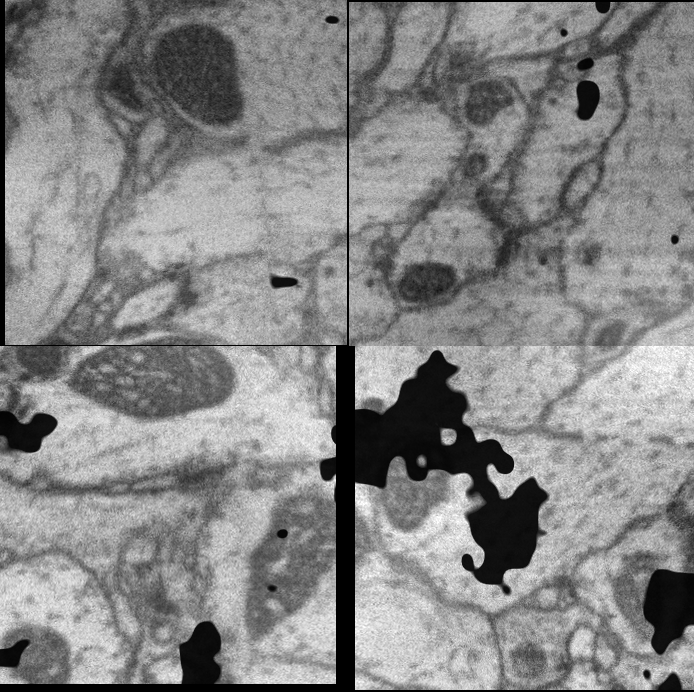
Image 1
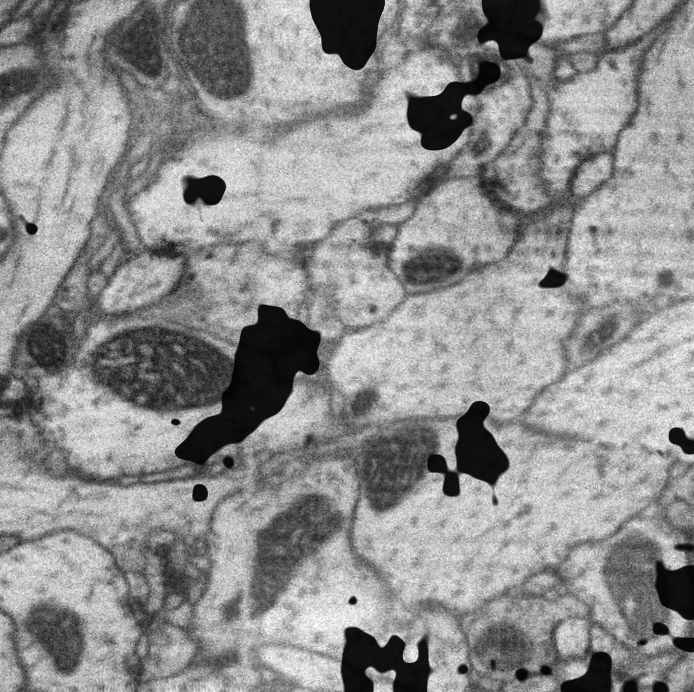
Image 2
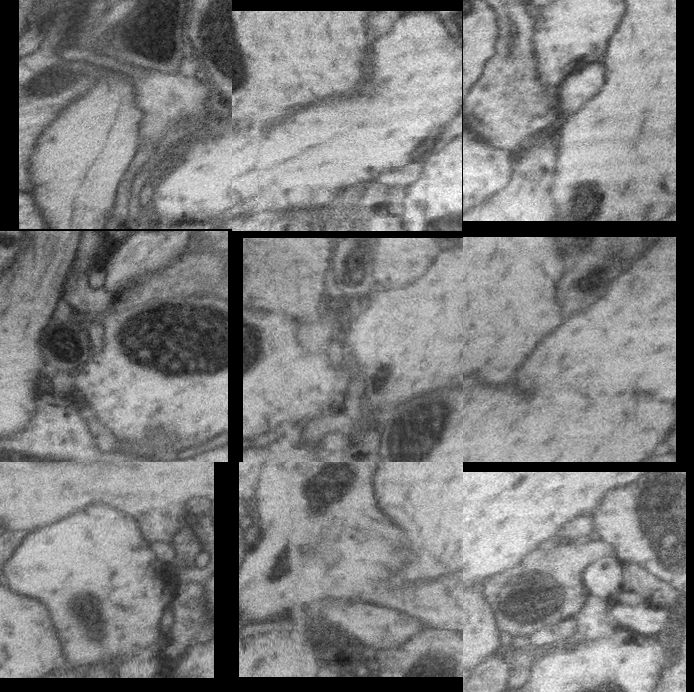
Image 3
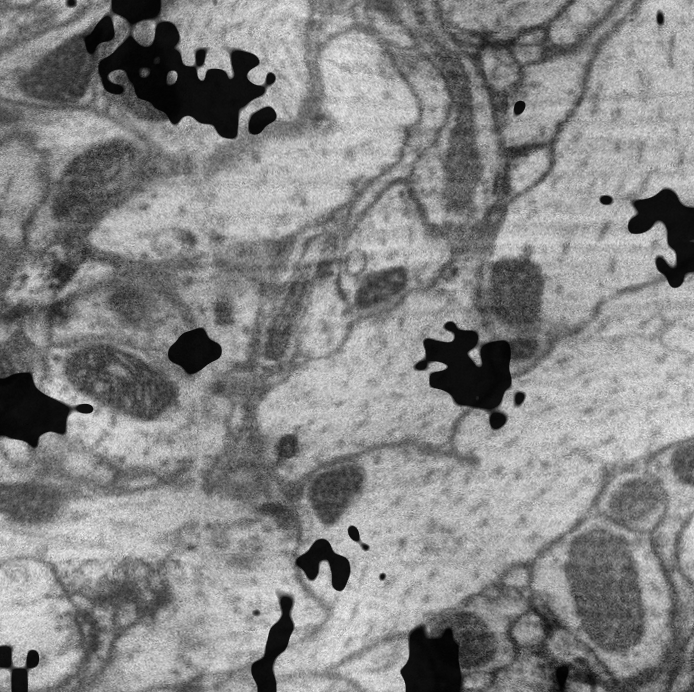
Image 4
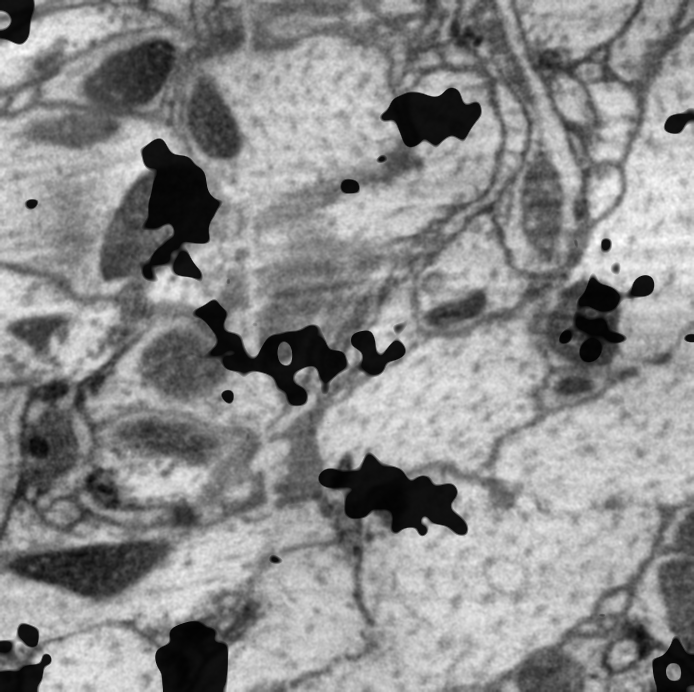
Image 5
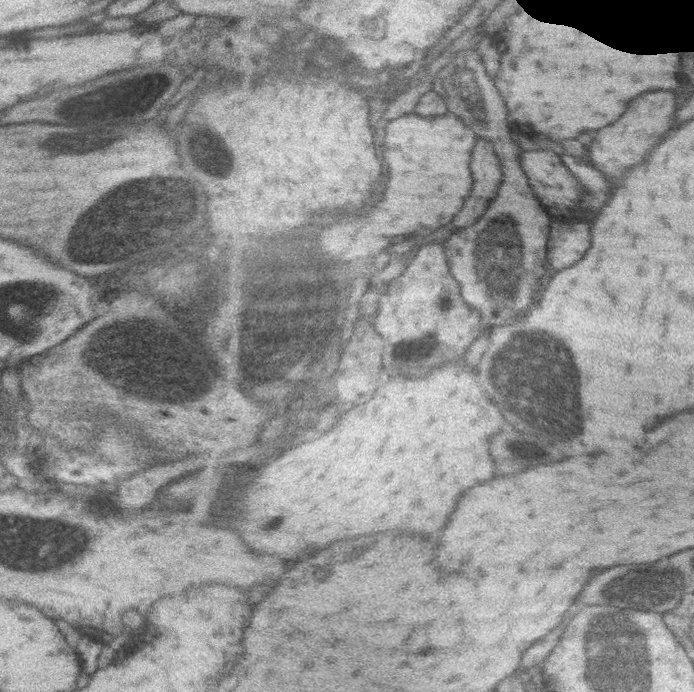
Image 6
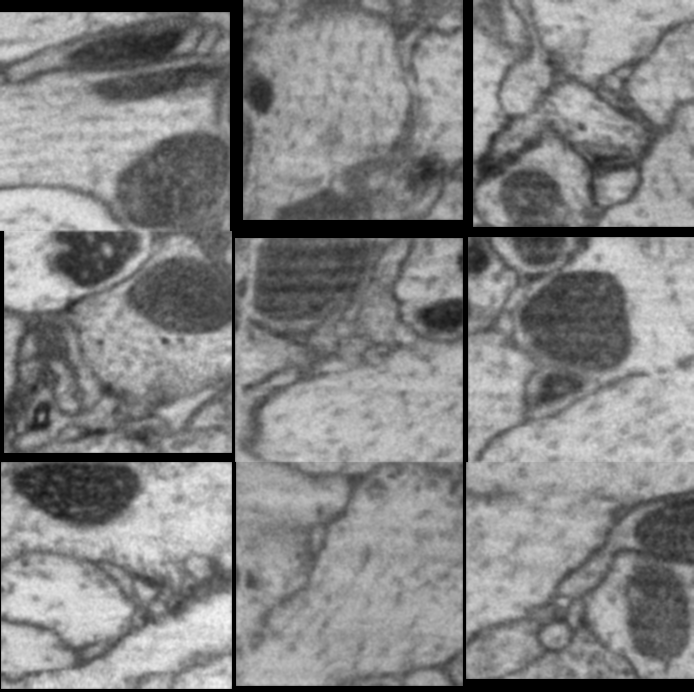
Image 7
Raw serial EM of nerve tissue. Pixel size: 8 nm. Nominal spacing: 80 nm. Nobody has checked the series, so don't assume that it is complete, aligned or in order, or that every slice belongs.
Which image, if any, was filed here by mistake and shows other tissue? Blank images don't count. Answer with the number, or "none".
none

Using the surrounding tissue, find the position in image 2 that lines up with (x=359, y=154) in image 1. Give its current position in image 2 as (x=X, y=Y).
(x=361, y=125)

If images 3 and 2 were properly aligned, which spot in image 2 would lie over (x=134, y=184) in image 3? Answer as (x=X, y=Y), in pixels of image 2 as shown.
(x=114, y=195)

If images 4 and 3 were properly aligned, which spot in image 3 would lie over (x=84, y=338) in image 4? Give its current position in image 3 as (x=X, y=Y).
(x=139, y=309)

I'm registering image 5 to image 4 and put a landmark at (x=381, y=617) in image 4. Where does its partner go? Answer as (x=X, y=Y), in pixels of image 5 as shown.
(x=451, y=657)

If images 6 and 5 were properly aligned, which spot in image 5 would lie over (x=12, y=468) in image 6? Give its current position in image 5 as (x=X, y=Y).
(x=79, y=497)

